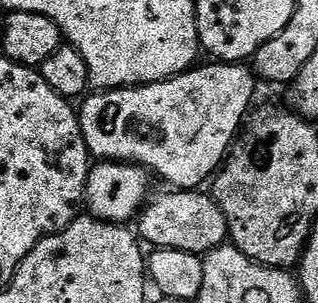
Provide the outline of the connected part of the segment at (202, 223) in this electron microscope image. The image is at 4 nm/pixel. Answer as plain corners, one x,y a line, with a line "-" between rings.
198,189
167,192
167,195
155,194
137,216
136,231
143,244
151,243
149,246
154,249
180,249
180,253
204,257
227,242
230,230
226,218
209,194
201,195
203,192

